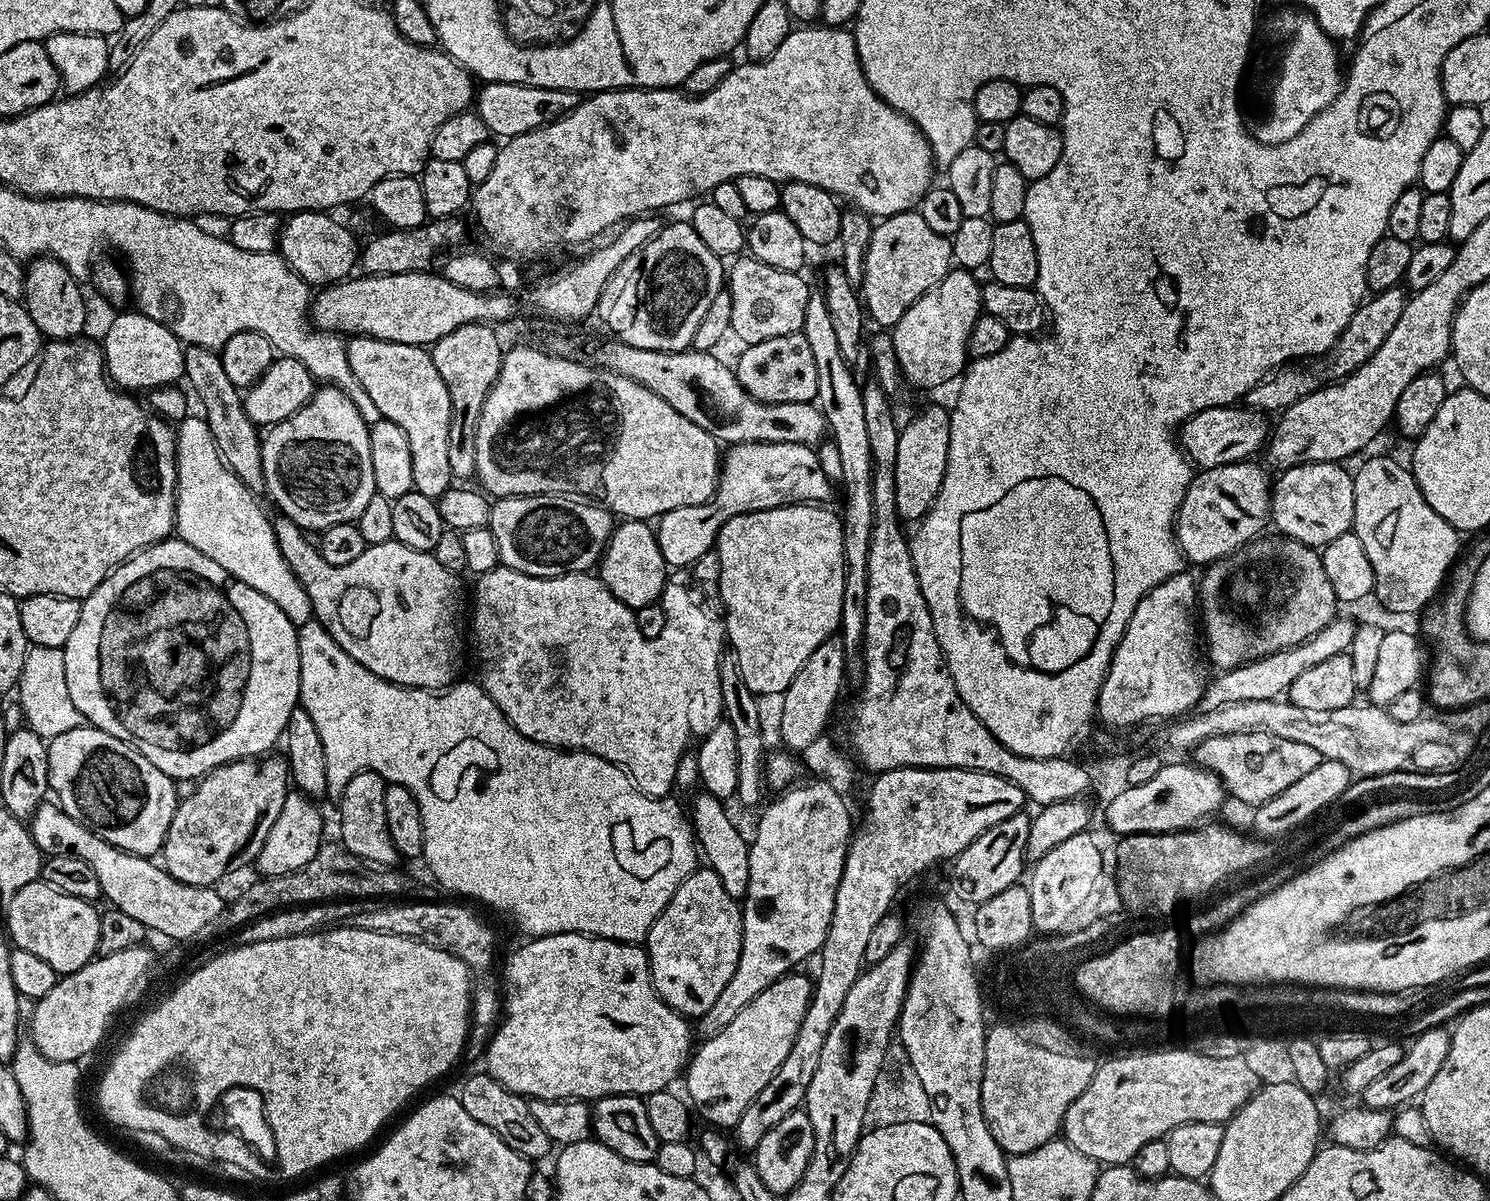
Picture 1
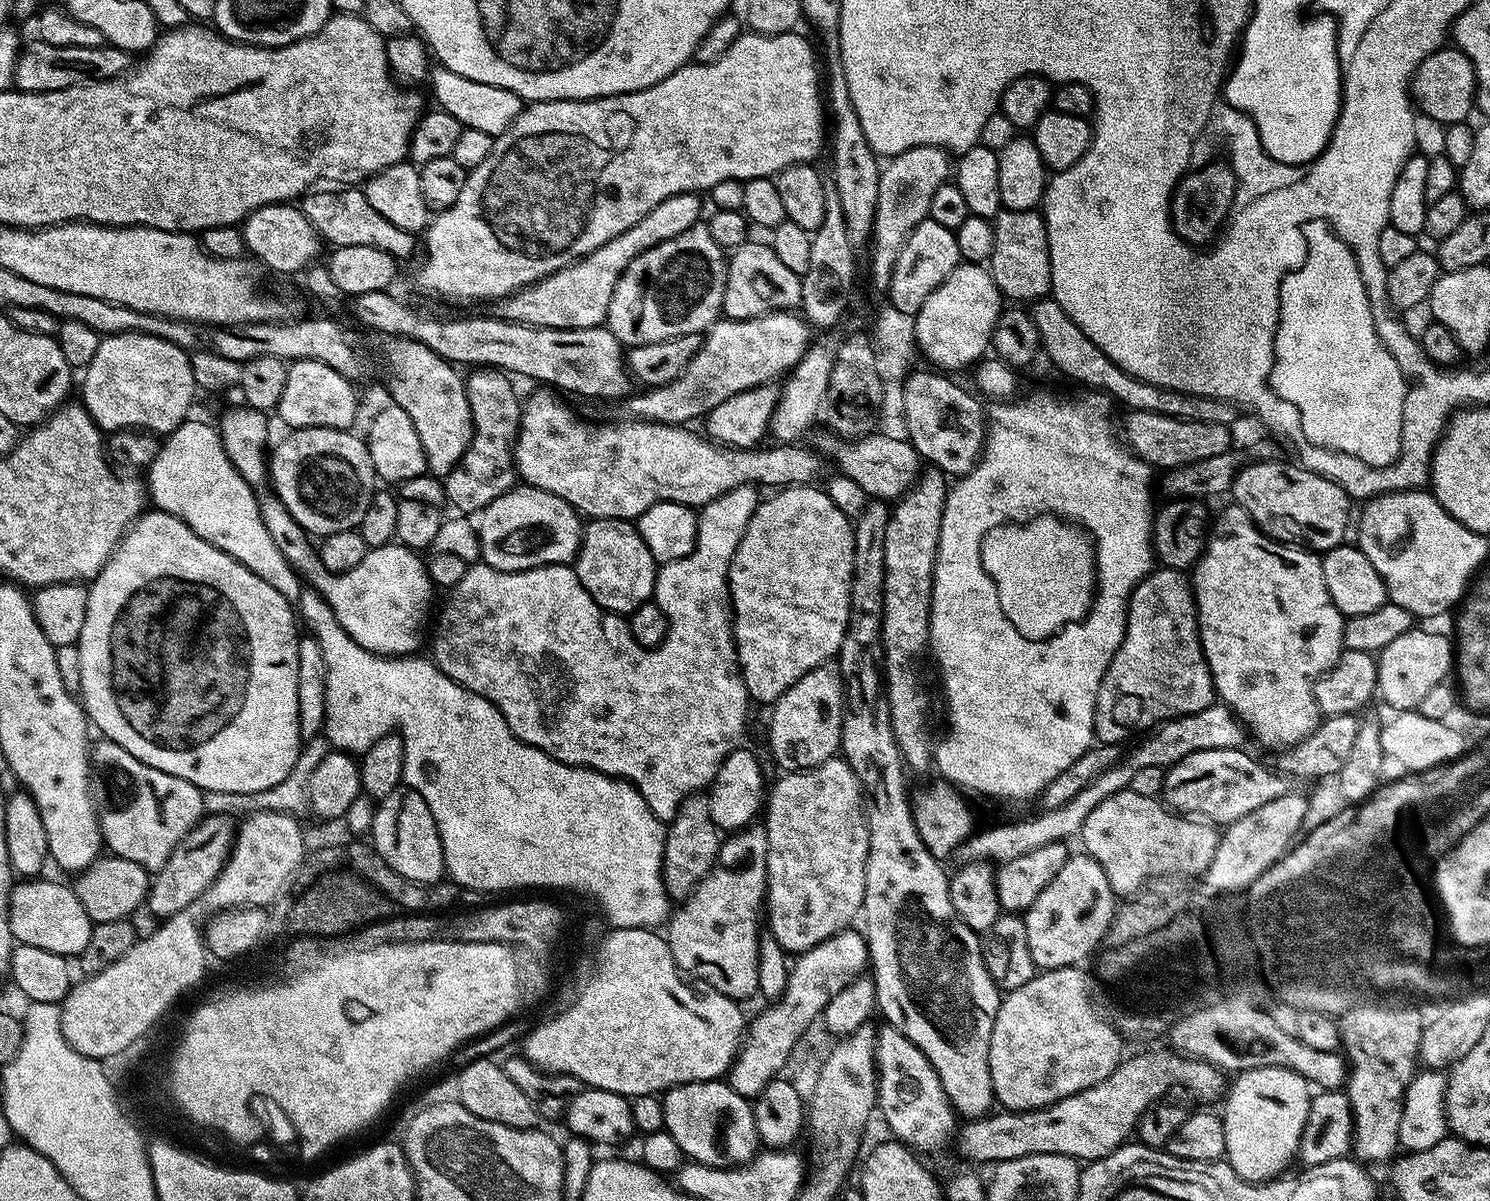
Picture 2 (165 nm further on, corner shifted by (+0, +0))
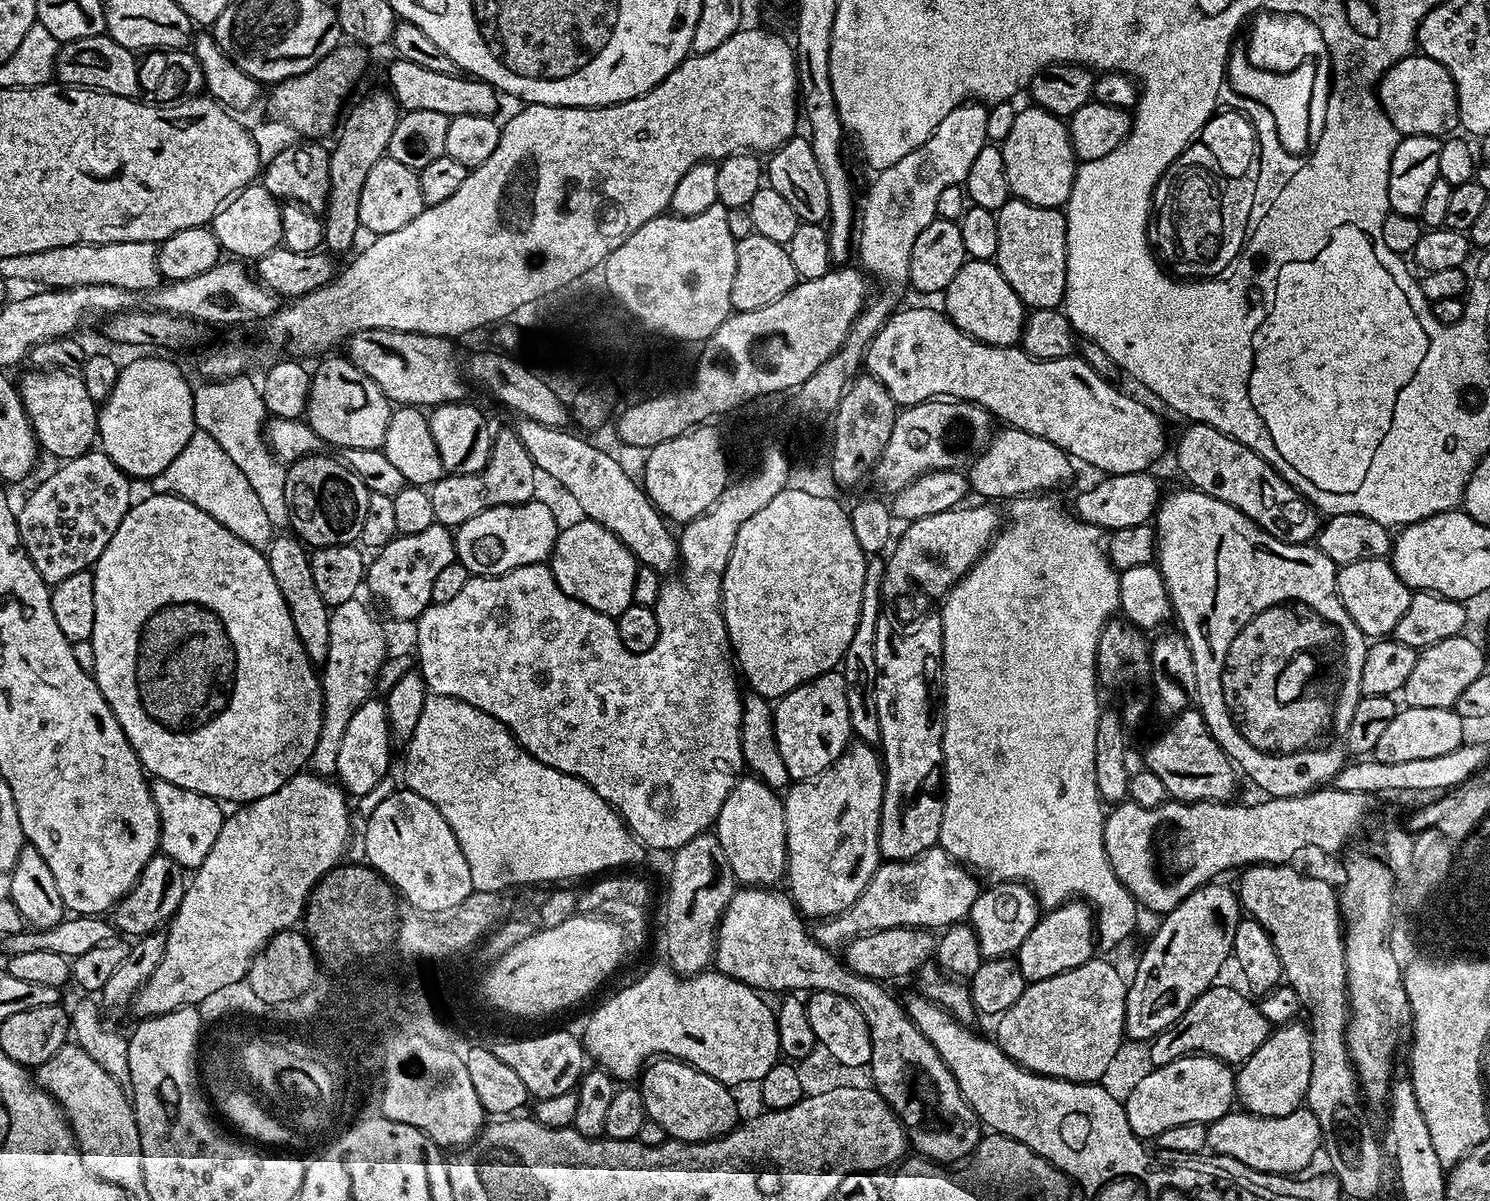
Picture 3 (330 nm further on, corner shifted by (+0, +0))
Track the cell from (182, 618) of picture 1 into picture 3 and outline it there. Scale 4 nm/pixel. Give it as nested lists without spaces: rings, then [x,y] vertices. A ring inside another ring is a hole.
[[[148,494],[145,500],[137,499],[129,508],[126,518],[122,518],[122,526],[114,530],[110,546],[102,550],[92,577],[94,630],[91,641],[94,646],[96,684],[102,690],[110,710],[114,710],[114,718],[118,718],[118,726],[122,726],[130,746],[134,746],[145,773],[174,786],[213,796],[218,801],[233,800],[233,805],[243,806],[249,800],[274,794],[274,790],[278,790],[309,763],[323,718],[321,677],[306,650],[302,650],[302,642],[298,638],[298,630],[294,630],[290,610],[286,602],[282,602],[278,582],[274,582],[268,557],[261,549],[250,546],[242,542],[242,538],[230,534],[230,530],[226,530],[222,522],[210,518],[206,510],[198,510],[194,502],[184,500],[181,496]]]

